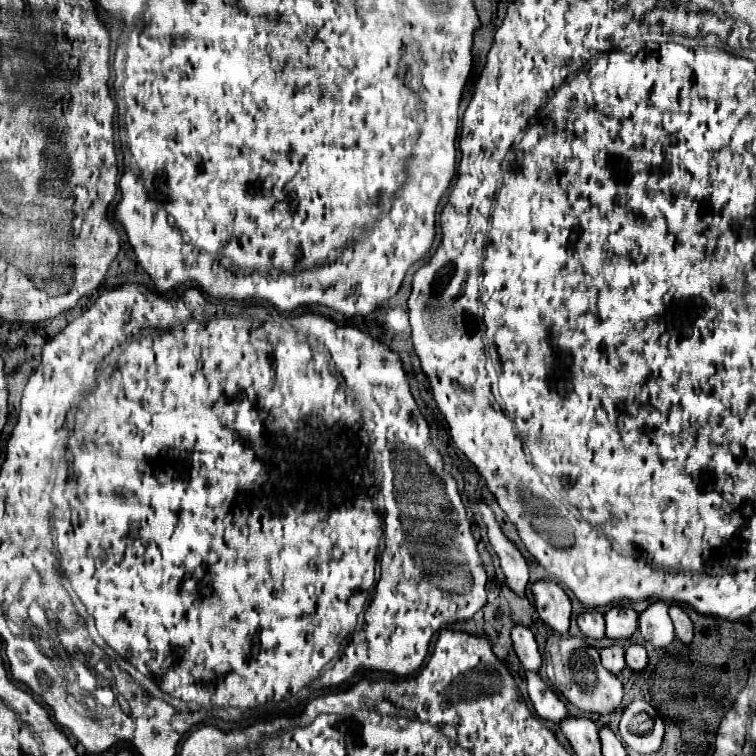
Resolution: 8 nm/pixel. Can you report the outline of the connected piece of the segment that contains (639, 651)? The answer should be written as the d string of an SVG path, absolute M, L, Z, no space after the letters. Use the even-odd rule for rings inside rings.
M630 644L626 648L626 666L636 670L636 672L642 672L648 664L648 654L646 654L646 648L640 646L640 644Z

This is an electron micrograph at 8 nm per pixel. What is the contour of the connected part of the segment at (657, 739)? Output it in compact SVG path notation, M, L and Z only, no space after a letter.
M634 700L622 710L618 728L622 742L640 754L652 754L662 744L664 722L644 700Z

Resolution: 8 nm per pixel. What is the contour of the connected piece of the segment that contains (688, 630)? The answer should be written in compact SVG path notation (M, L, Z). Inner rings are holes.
M672 604L670 606L670 618L674 622L674 632L676 636L684 642L684 644L690 644L692 638L694 638L694 628L692 628L692 620L688 618L688 614L684 612L684 608L680 604Z

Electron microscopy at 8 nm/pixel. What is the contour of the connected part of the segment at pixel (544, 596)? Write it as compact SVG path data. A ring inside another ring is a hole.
M536 580L530 588L534 596L534 608L544 624L548 624L552 630L566 634L570 628L570 598L566 592L552 580Z

